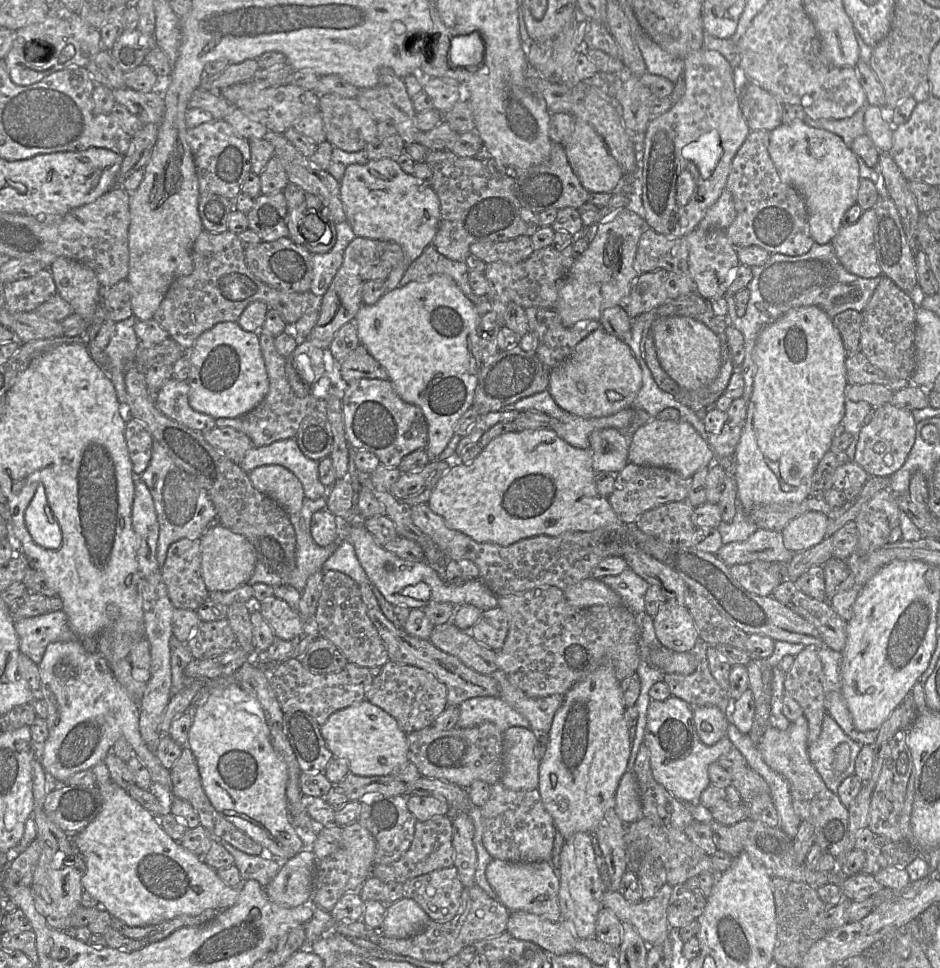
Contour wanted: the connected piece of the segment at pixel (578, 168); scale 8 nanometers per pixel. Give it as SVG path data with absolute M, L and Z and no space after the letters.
M574 119L574 129L563 147L568 162L588 193L611 193L623 182L623 172L615 159L610 155L604 141L589 124Z

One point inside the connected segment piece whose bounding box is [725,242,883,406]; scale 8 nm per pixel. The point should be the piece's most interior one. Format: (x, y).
(817, 278)

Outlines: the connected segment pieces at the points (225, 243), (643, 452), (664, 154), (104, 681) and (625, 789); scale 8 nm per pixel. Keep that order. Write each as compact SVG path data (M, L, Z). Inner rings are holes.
M204 229L195 240L192 250L194 264L192 273L172 282L153 317L169 333L169 336L186 350L191 350L197 338L216 324L238 322L243 310L254 301L262 301L267 304L269 309L278 311L288 325L294 325L307 312L320 310L322 297L316 296L311 291L286 292L261 282L248 268L244 252L238 234L229 230L217 234Z
M683 419L651 420L633 431L629 438L628 460L640 466L666 468L674 471L683 478L692 477L700 468L707 466L715 453L694 427Z
M703 47L689 53L684 61L684 96L664 114L652 117L645 133L642 154L644 220L657 233L674 237L686 236L697 228L707 210L721 196L726 189L733 159L751 131L740 108L734 69L727 59L720 52ZM711 130L718 132L723 154L713 168L710 166L709 178L701 178L696 165L682 156L682 149ZM683 170L689 170L697 179L697 188L690 201L680 206L676 202L676 181Z
M81 640L55 642L47 646L39 663L40 690L47 705L47 726L49 735L40 748L40 761L45 772L53 782L63 784L72 775L91 770L98 763L103 762L107 754L112 751L115 742L124 737L131 745L134 755L146 766L153 783L159 783L164 788L171 789L170 770L163 767L155 753L149 749L139 730L139 703L117 681L110 664L98 653L88 652Z
M627 770L619 782L615 794L615 811L625 825L643 818L637 780L631 771Z

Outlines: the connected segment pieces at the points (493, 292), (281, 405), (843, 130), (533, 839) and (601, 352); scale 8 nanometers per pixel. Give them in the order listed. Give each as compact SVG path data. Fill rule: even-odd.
M570 243L562 250L556 250L551 246L535 250L529 258L520 263L486 264L484 276L489 285L486 299L490 304L490 310L495 312L500 326L505 326L504 315L509 303L515 303L524 309L529 307L554 309L558 301L559 284L573 263L574 249L573 244Z
M259 333L259 338L269 378L267 395L253 410L242 416L215 419L217 427L232 427L245 433L255 448L296 437L303 419L316 408L321 407L321 402L312 393L305 397L298 397L293 392L286 375L286 358L276 350L275 338L265 333Z
M863 106L852 117L842 120L819 119L813 120L807 116L804 120L809 126L834 133L842 138L846 146L851 147L853 141L860 135L866 134L864 115L866 106Z
M500 781L491 785L488 801L480 808L484 826L483 845L493 859L511 862L550 862L552 858L556 828L553 819L545 809L537 789L514 791L506 788Z
M600 327L581 340L564 361L551 369L547 390L563 410L583 418L600 418L631 408L641 386L642 371L631 348Z

